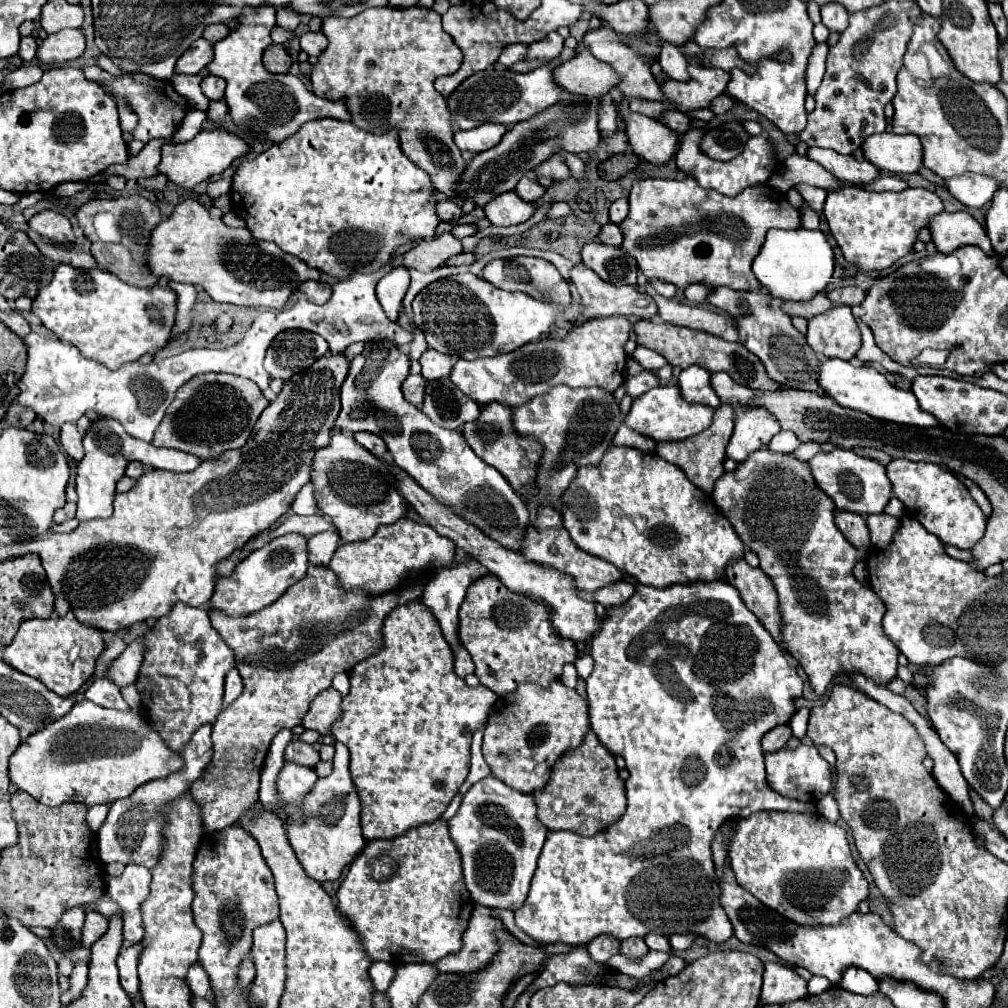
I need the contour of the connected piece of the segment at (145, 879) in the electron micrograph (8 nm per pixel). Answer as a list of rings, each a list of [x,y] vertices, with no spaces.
[[[126,865],[124,873],[108,879],[108,895],[124,911],[124,939],[138,943],[144,937],[140,903],[148,897],[150,891],[150,871],[142,865]]]

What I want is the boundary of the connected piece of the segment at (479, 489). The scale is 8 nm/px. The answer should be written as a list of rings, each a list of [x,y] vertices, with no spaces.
[[[370,341],[366,343],[364,351],[356,355],[350,363],[348,377],[342,385],[342,411],[336,419],[336,427],[356,433],[356,431],[368,431],[376,433],[384,439],[388,451],[394,457],[394,463],[400,465],[414,481],[420,483],[430,495],[446,501],[454,513],[462,513],[468,521],[472,521],[480,531],[484,531],[488,537],[496,539],[500,545],[518,551],[524,539],[524,531],[528,527],[528,509],[526,503],[522,503],[520,495],[510,487],[510,483],[490,465],[486,465],[466,443],[464,435],[458,431],[448,431],[440,425],[434,425],[418,407],[412,407],[404,395],[400,385],[408,377],[410,371],[410,359],[408,355],[400,353],[394,343],[390,341]]]

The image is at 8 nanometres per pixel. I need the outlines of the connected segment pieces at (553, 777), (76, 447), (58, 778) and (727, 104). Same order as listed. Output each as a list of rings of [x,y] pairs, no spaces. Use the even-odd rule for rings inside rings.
[[[592,729],[586,733],[580,747],[566,751],[552,765],[544,791],[534,791],[532,797],[538,807],[538,819],[550,831],[574,831],[584,837],[602,833],[602,829],[614,825],[626,811],[624,781],[618,777],[614,755],[596,739]]]
[[[66,423],[62,427],[62,433],[60,433],[60,443],[62,447],[66,449],[66,453],[70,455],[72,461],[80,461],[84,457],[84,449],[82,449],[82,435],[80,431],[76,429],[74,423]]]
[[[78,699],[74,709],[64,717],[48,723],[44,729],[26,737],[16,753],[10,757],[10,781],[24,793],[32,795],[38,803],[48,807],[58,807],[62,803],[86,803],[88,807],[106,803],[110,805],[116,799],[128,797],[132,789],[148,783],[152,779],[164,779],[184,767],[184,759],[170,751],[162,737],[148,729],[148,723],[138,711],[118,711],[98,707],[88,699]]]
[[[720,95],[720,97],[716,97],[716,99],[712,101],[710,109],[712,109],[714,113],[726,113],[734,103],[736,103],[736,101],[734,101],[730,95]]]

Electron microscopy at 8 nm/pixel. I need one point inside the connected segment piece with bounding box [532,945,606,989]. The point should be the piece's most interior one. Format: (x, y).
(576, 967)

